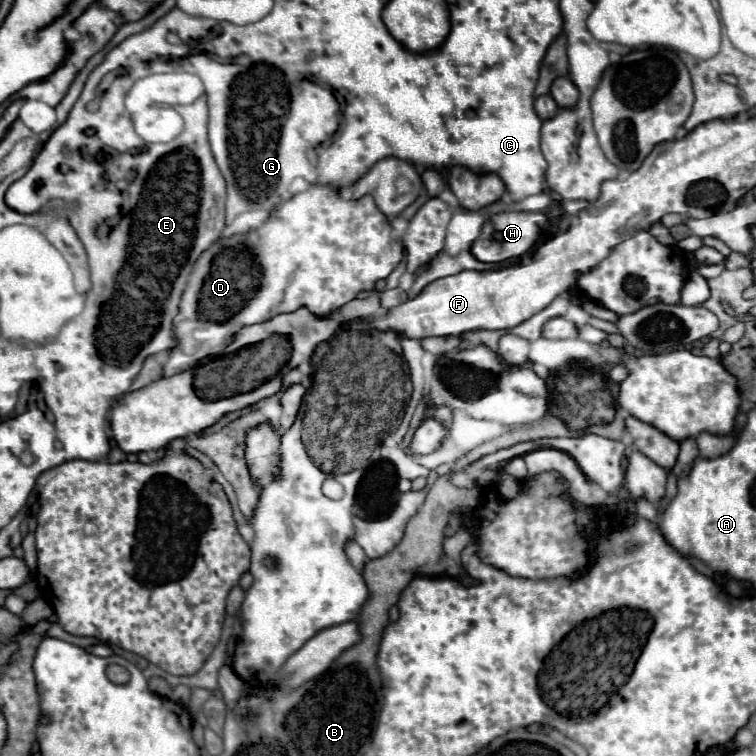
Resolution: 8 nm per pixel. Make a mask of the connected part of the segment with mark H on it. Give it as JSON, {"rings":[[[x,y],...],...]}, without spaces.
{"rings":[[[533,211],[497,213],[485,221],[481,235],[475,239],[475,243],[471,247],[471,253],[475,255],[475,259],[479,259],[483,263],[501,263],[505,259],[519,257],[533,247],[533,243],[537,241],[537,237],[545,225],[547,225],[547,217],[543,213],[533,213]]]}

